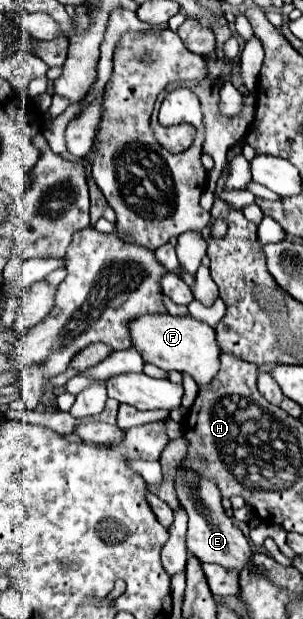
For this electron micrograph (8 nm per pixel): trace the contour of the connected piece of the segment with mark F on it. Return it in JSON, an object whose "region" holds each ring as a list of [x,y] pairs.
{"region":[[[157,314],[157,316],[141,316],[131,322],[131,336],[133,346],[143,352],[145,360],[171,372],[177,370],[181,374],[189,374],[199,386],[209,384],[215,380],[219,372],[219,356],[221,348],[215,336],[215,330],[195,320],[193,316],[171,316],[171,314]]]}

